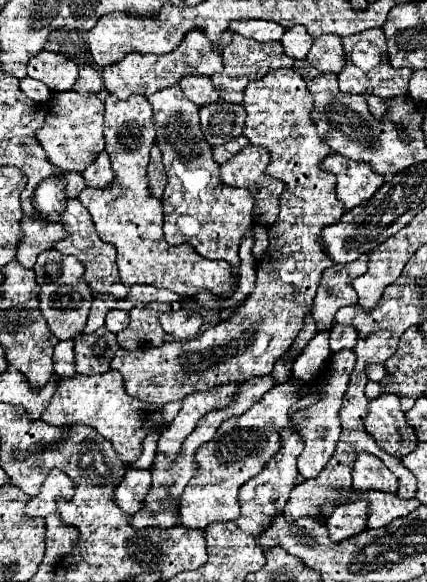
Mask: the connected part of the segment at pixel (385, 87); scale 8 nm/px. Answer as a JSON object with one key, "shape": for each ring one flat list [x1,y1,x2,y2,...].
{"shape":[[388,51,382,53,382,61,378,67,370,71,358,69,352,61,346,63,342,73,338,75,340,91,344,93,376,93,384,99,406,95,410,69,394,69,388,65]]}

